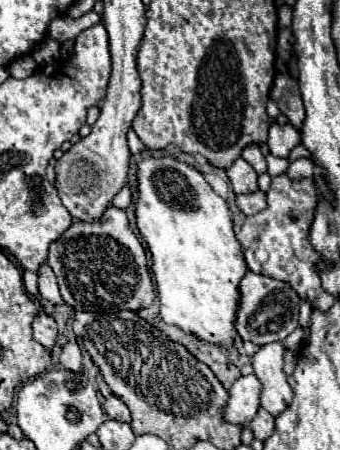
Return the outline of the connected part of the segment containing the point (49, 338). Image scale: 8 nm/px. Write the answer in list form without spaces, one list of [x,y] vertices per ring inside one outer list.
[[[40,312],[36,318],[34,318],[34,338],[36,342],[40,342],[48,352],[52,352],[54,344],[56,344],[56,336],[58,336],[58,330],[56,330],[56,322],[52,316]]]

